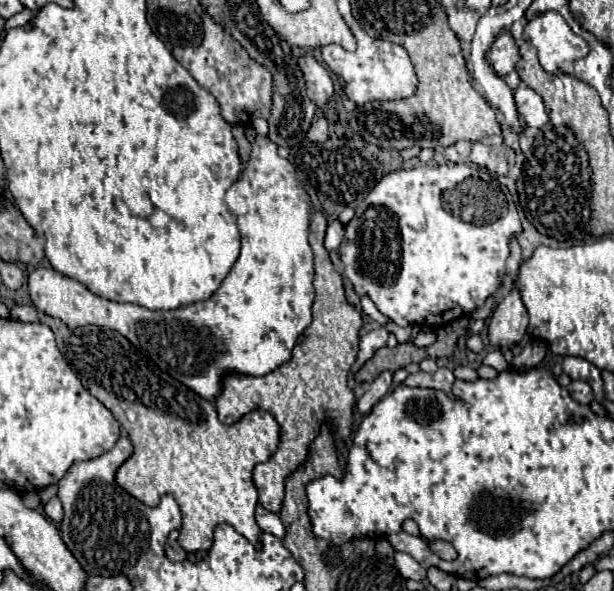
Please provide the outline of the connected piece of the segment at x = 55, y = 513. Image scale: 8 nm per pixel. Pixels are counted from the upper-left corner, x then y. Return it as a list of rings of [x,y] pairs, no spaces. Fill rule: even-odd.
[[[51,498],[47,504],[45,504],[45,514],[55,522],[59,524],[61,522],[61,516],[63,516],[63,508],[61,508],[61,500],[59,498]]]

